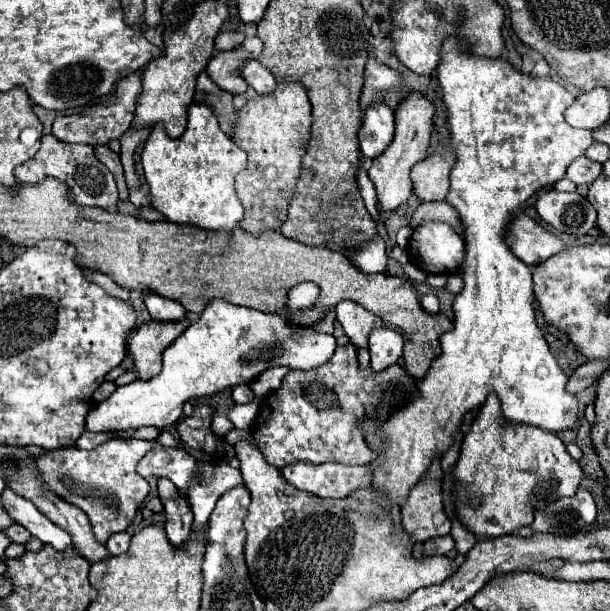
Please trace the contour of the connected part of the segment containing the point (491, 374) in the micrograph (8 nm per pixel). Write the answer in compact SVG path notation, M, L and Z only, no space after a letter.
M456 35L446 37L442 43L442 57L436 67L436 79L442 93L442 103L448 109L448 141L444 149L456 155L454 167L450 169L450 191L446 195L446 203L458 211L464 229L466 257L460 267L464 289L456 295L452 305L454 329L440 337L442 355L432 363L426 379L418 381L420 397L412 399L406 407L396 411L396 415L392 415L378 429L374 429L372 421L362 423L364 437L368 439L368 445L372 449L380 451L382 463L372 471L374 487L356 491L354 497L386 497L396 505L402 505L406 501L408 491L428 471L432 457L436 453L442 455L452 445L452 435L460 429L462 415L474 407L480 407L492 389L498 393L502 413L508 421L536 425L552 433L576 429L578 425L578 397L566 391L568 375L560 369L544 339L544 331L536 323L532 267L516 259L506 243L506 229L534 193L564 179L568 165L574 159L582 157L594 141L592 133L570 127L564 121L564 111L576 99L576 95L564 85L550 77L532 77L520 73L506 59L472 55L464 49L462 39Z

